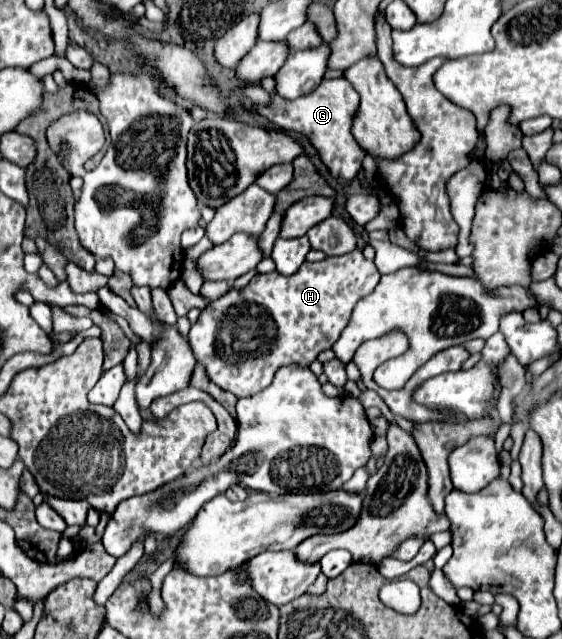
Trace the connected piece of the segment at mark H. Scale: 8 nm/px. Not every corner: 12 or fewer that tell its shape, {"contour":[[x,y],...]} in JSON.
{"contour":[[360,250],[256,274],[188,344],[238,398],[332,348],[378,268]]}

